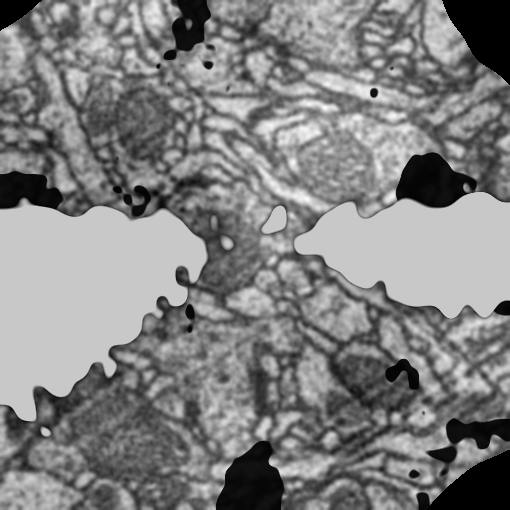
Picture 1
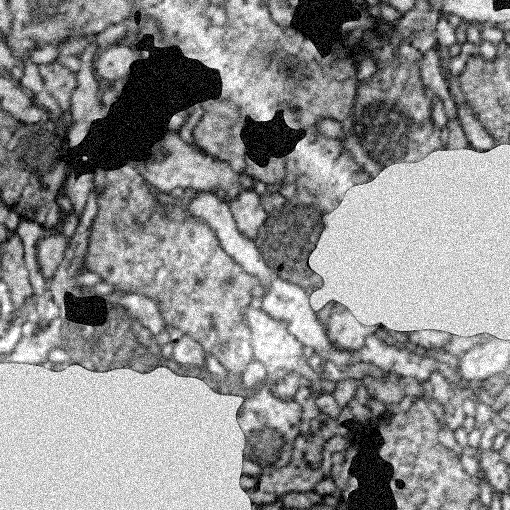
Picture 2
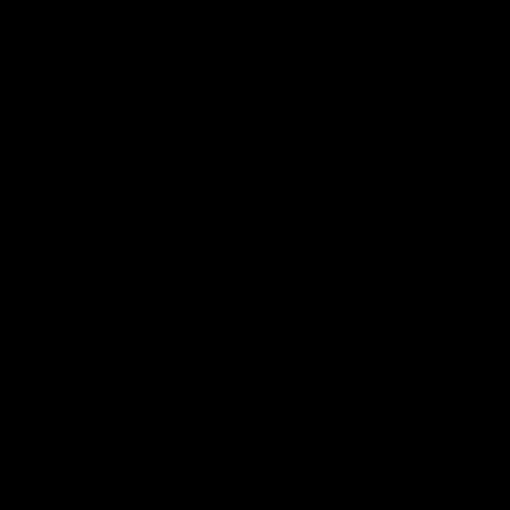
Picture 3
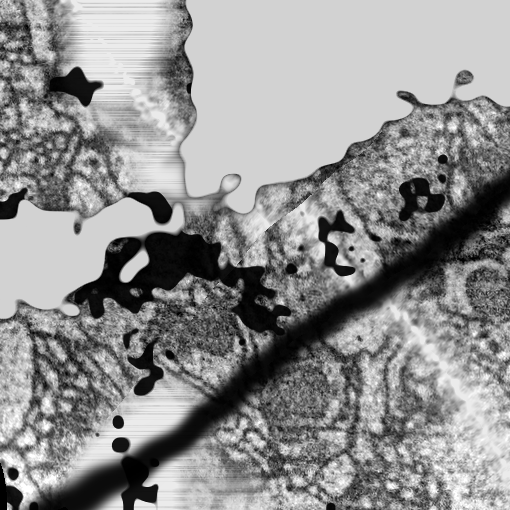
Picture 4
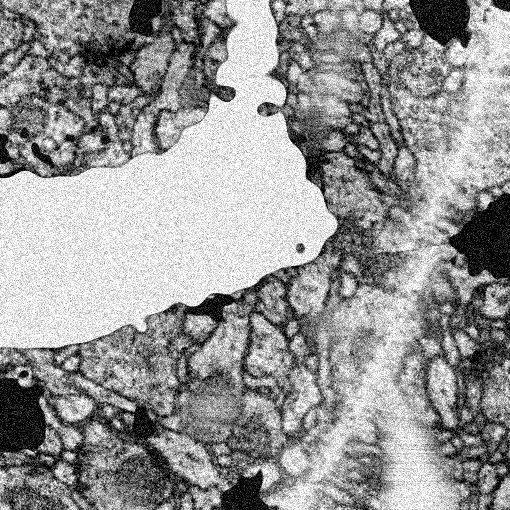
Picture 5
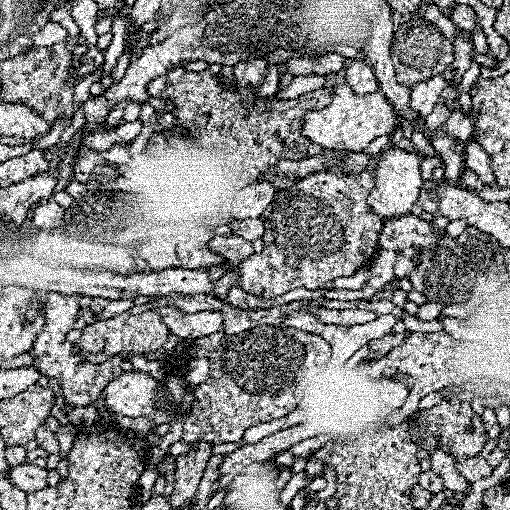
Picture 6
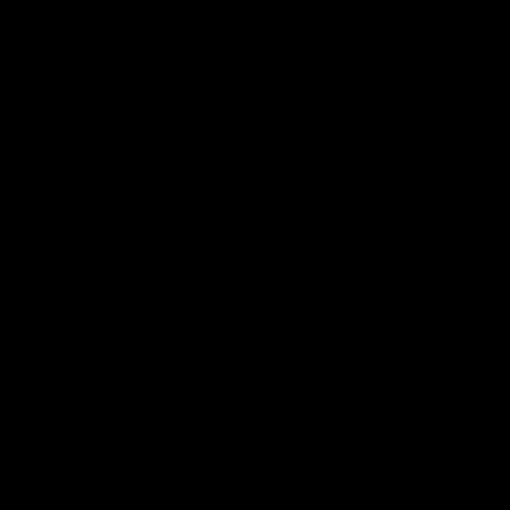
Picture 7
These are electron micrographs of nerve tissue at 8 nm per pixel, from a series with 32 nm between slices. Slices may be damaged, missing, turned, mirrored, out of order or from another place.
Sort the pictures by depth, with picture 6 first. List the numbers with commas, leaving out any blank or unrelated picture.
6, 1, 4, 2, 5

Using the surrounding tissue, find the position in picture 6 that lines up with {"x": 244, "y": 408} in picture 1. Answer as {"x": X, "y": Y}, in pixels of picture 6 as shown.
{"x": 188, "y": 113}

